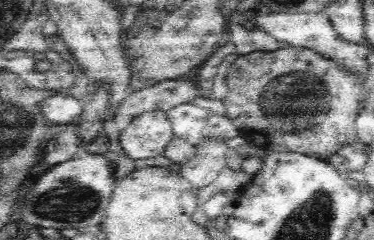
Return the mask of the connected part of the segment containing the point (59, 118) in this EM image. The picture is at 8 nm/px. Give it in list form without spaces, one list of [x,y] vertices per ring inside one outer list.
[[[55,95],[40,104],[43,117],[51,125],[67,125],[77,121],[82,114],[85,102],[72,96]]]

